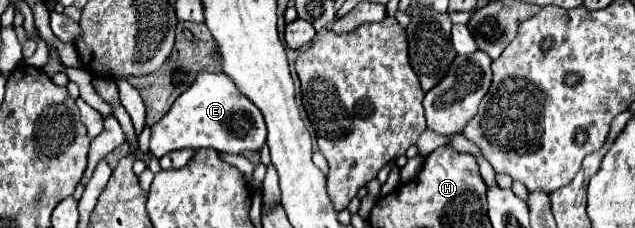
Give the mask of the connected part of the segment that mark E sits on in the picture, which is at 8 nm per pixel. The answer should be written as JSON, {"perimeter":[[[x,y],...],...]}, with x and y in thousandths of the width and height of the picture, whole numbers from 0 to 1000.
{"perimeter":[[[313,311],[307,364],[282,417],[266,496],[238,557],[238,671],[257,689],[282,654],[332,645],[351,671],[405,662],[414,645],[420,566],[411,487],[376,399],[354,320]]]}

